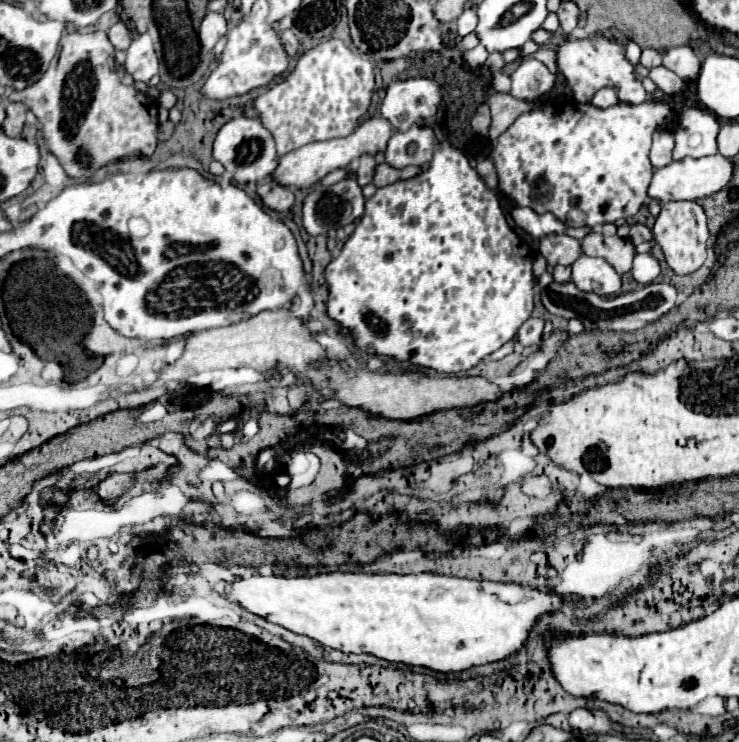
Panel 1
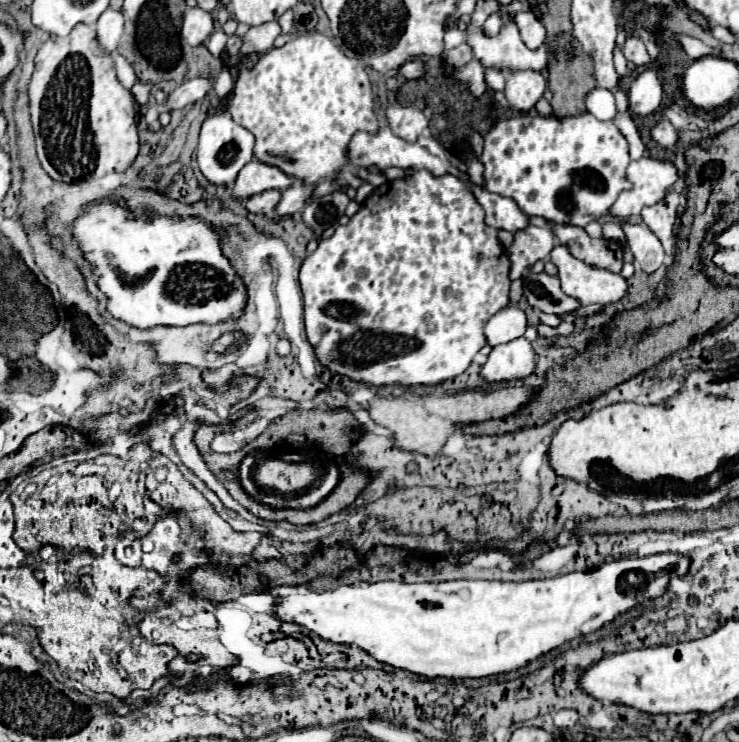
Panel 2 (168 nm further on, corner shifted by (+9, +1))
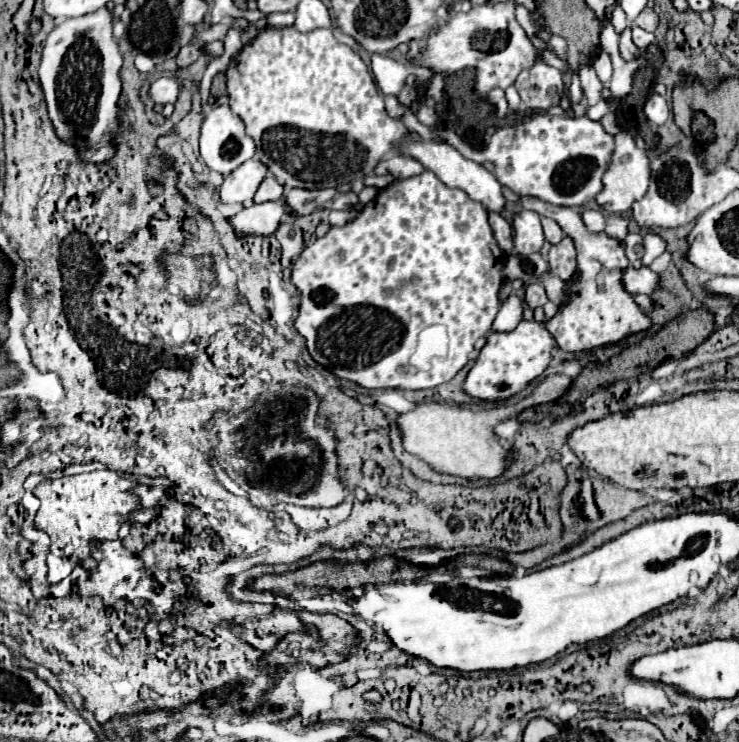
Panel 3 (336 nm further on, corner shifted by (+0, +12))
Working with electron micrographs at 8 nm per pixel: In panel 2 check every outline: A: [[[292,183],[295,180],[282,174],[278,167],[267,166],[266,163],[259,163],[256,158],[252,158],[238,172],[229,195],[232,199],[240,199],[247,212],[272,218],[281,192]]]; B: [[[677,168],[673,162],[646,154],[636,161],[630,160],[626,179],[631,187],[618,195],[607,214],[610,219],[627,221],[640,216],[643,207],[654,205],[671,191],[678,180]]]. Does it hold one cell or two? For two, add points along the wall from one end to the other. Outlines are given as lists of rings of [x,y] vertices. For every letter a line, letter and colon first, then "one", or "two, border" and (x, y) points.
A: two, border (280, 192), (275, 188), (262, 190), (253, 194), (244, 203)
B: one

